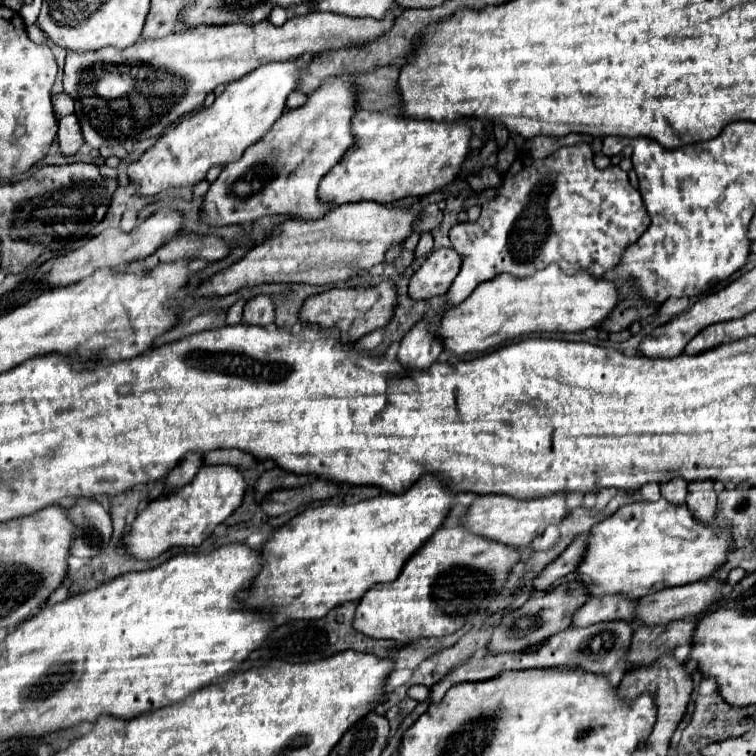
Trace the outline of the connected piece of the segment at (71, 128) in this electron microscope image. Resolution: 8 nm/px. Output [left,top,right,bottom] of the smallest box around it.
[57,115,83,157]

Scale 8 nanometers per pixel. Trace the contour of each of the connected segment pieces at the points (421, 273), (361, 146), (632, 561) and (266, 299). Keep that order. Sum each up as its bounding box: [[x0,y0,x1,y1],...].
[[409,247,463,299],[319,111,471,205],[577,499,735,599],[243,295,275,325]]

